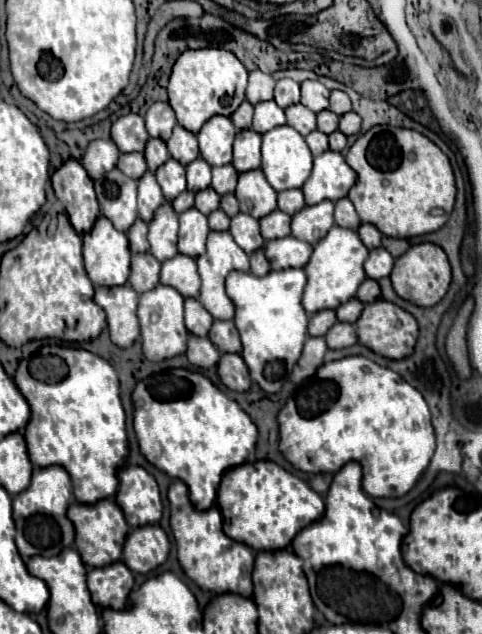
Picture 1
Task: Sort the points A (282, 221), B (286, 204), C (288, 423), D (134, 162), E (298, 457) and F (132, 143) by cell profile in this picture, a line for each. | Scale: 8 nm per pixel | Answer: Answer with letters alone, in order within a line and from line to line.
A
B
C E
D
F

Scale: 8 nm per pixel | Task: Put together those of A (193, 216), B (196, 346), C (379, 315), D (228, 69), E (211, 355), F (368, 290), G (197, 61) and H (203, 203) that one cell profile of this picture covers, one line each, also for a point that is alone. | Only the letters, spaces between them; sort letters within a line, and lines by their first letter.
A
B E
C
D G
F
H

